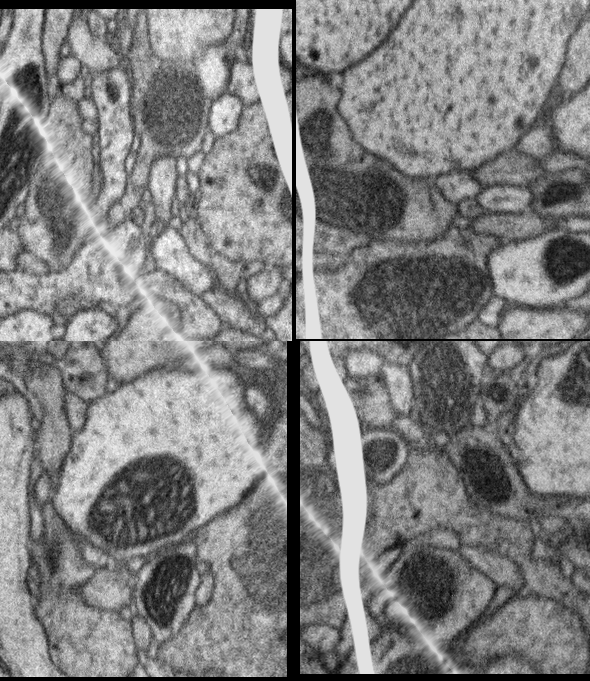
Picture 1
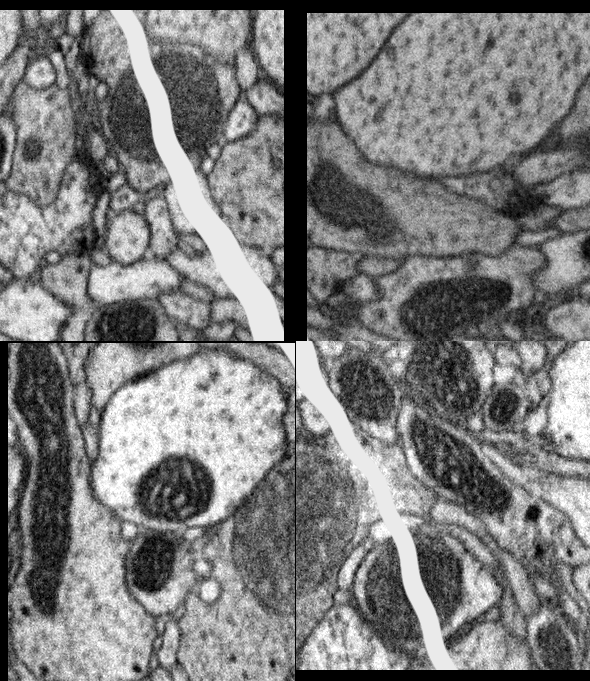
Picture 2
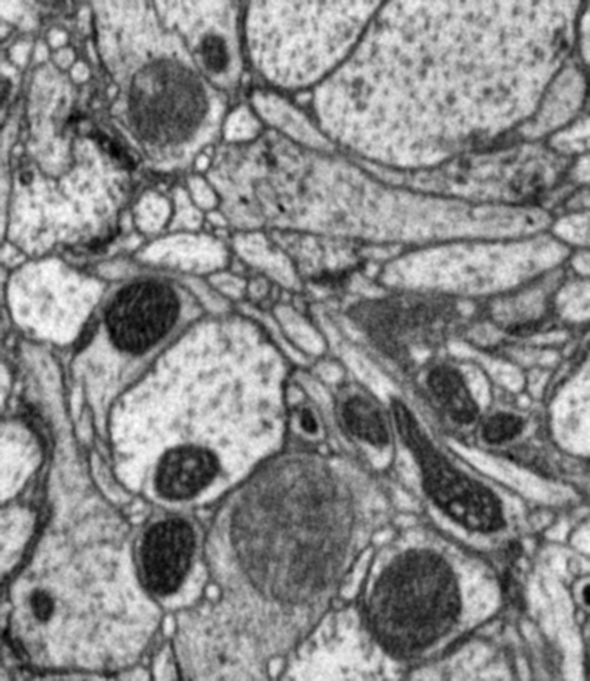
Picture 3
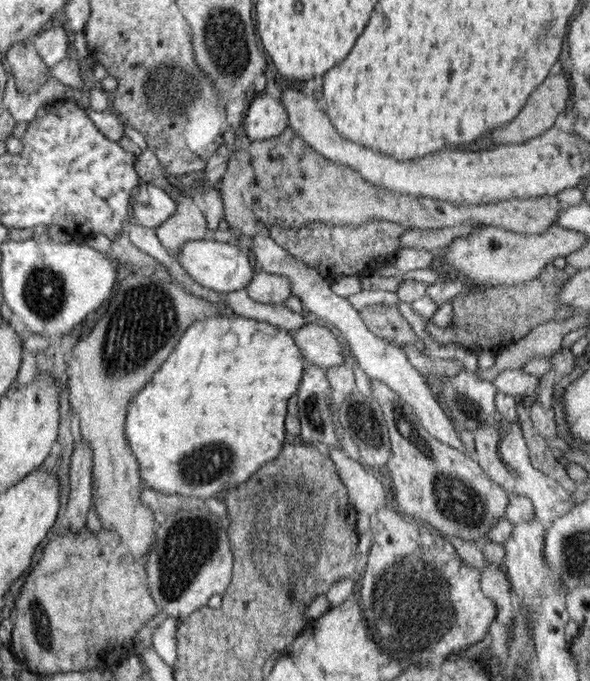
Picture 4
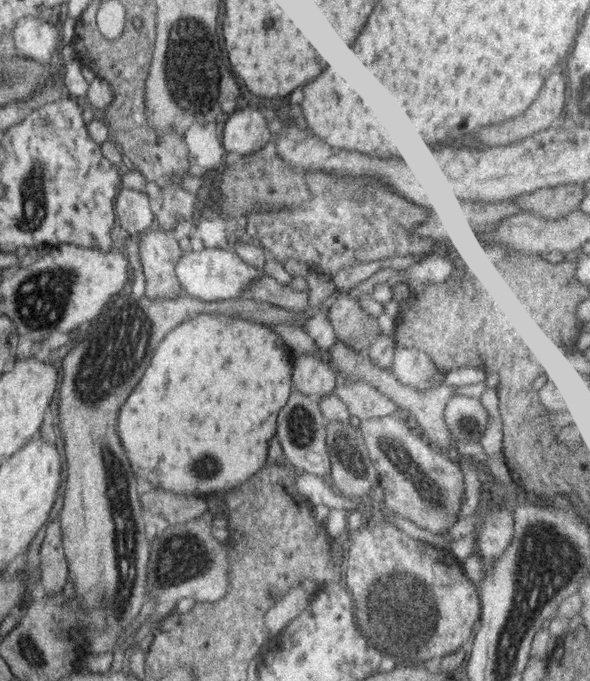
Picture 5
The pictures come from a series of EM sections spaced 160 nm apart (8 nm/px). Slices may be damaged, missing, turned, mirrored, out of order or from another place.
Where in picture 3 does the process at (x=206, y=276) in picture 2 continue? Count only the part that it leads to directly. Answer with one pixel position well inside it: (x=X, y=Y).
(x=256, y=249)

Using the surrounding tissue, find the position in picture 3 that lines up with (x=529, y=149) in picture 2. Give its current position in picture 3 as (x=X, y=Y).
(x=510, y=142)

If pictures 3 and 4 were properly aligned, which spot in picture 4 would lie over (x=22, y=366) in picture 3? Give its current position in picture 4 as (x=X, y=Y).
(x=21, y=358)

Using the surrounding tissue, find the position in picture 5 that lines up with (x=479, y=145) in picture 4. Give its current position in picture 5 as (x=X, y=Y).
(x=487, y=141)

